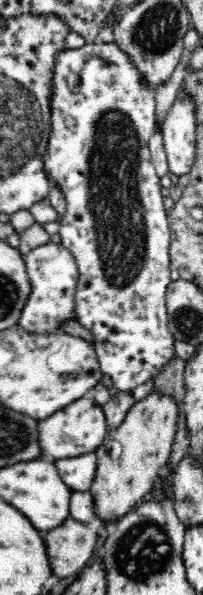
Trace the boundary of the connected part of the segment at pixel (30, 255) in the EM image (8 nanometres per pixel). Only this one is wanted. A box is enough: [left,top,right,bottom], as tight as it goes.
[18,242,79,333]

